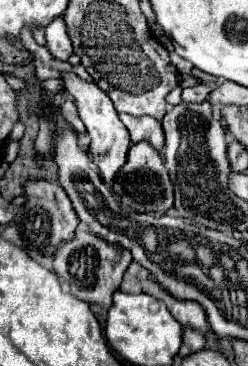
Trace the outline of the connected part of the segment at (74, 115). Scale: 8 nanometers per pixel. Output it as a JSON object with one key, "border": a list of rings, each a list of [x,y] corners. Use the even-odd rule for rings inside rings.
{"border":[[[70,96],[64,100],[64,104],[62,104],[60,110],[62,110],[64,118],[68,120],[68,124],[72,124],[72,128],[74,128],[76,132],[86,132],[82,120],[80,120],[80,116],[78,116],[78,108],[76,108],[76,104],[74,104],[74,100],[72,100]]]}

